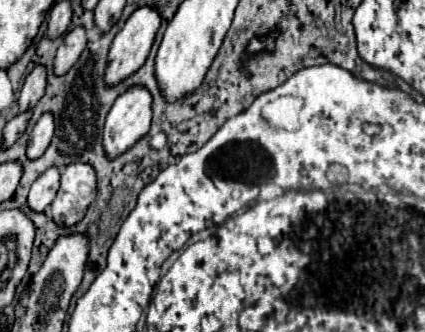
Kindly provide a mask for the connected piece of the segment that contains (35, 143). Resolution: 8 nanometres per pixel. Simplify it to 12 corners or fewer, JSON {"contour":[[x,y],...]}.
{"contour":[[45,112],[37,120],[27,156],[39,158],[49,146],[55,128],[53,114]]}

